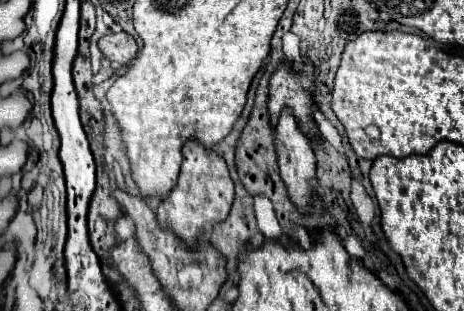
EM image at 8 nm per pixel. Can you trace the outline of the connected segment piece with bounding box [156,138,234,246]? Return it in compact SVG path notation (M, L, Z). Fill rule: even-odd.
M196 138L186 140L186 144L182 146L182 154L184 162L178 182L172 192L162 198L156 214L160 224L172 228L184 242L188 242L188 246L194 246L198 242L198 234L204 234L208 226L214 226L228 216L234 200L234 184L230 180L224 158L218 156L214 150L204 148Z

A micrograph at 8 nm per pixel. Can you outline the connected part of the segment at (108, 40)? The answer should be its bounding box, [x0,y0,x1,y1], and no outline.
[98,32,138,66]

